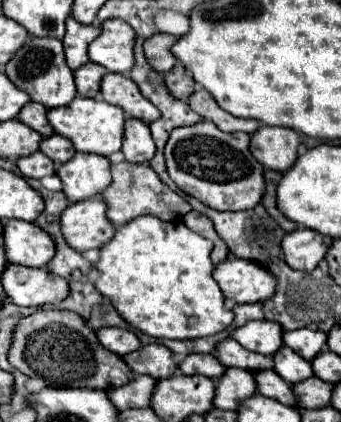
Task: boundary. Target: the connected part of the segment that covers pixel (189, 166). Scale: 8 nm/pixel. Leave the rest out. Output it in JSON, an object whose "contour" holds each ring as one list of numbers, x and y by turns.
{"contour":[[200,121,190,127,178,127,170,133,170,139,164,147,166,157,166,169,172,181,190,197,196,197,198,201,204,201,204,205,212,205,212,209,228,209,228,211,242,211,242,209,254,209,262,195,264,195,264,169,262,165,252,157,250,149,250,135,246,133,224,133,212,121]]}

